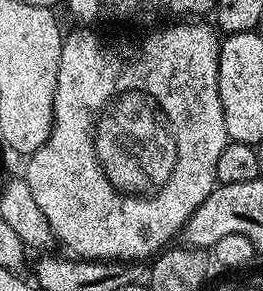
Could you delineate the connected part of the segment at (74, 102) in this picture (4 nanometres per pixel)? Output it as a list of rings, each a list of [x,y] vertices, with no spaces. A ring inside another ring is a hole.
[[[172,22],[169,28],[160,28],[157,32],[152,32],[149,36],[141,38],[137,44],[107,44],[98,33],[92,32],[91,27],[84,26],[79,30],[81,32],[68,32],[64,38],[62,46],[62,58],[58,62],[58,86],[54,94],[54,122],[52,123],[52,133],[48,141],[41,146],[30,157],[27,157],[28,173],[26,179],[30,190],[34,194],[34,202],[38,202],[38,206],[42,210],[42,214],[46,214],[46,222],[50,222],[50,226],[54,230],[57,241],[61,245],[65,244],[69,253],[75,254],[77,257],[86,260],[123,260],[125,262],[141,262],[147,261],[162,249],[165,249],[176,237],[183,231],[184,223],[190,218],[190,214],[194,214],[194,210],[198,210],[198,206],[202,206],[204,199],[212,193],[212,189],[217,187],[216,167],[218,166],[218,157],[222,154],[222,150],[230,142],[226,134],[226,118],[222,118],[222,98],[218,94],[218,62],[220,61],[220,42],[221,37],[218,35],[217,29],[211,23],[200,24],[204,22]]]

